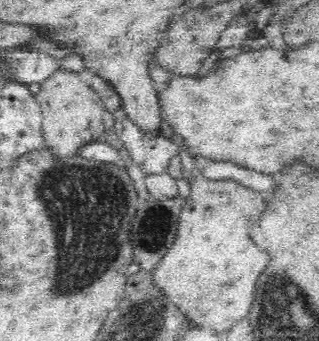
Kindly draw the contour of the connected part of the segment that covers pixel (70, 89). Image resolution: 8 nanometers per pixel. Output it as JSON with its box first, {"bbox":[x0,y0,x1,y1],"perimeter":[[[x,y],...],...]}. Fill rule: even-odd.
{"bbox":[35,69,110,161],"perimeter":[[[58,69],[44,82],[35,94],[43,112],[42,133],[44,148],[59,161],[81,156],[82,148],[107,139],[110,134],[104,129],[102,116],[105,113],[100,95],[76,72]]]}

